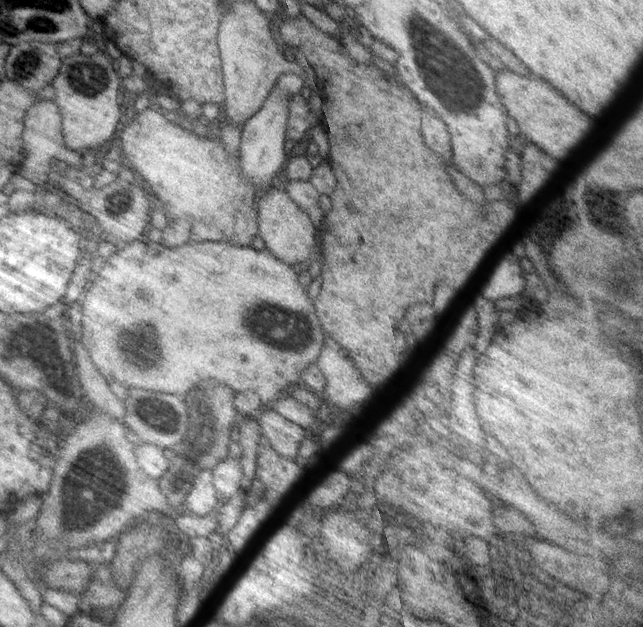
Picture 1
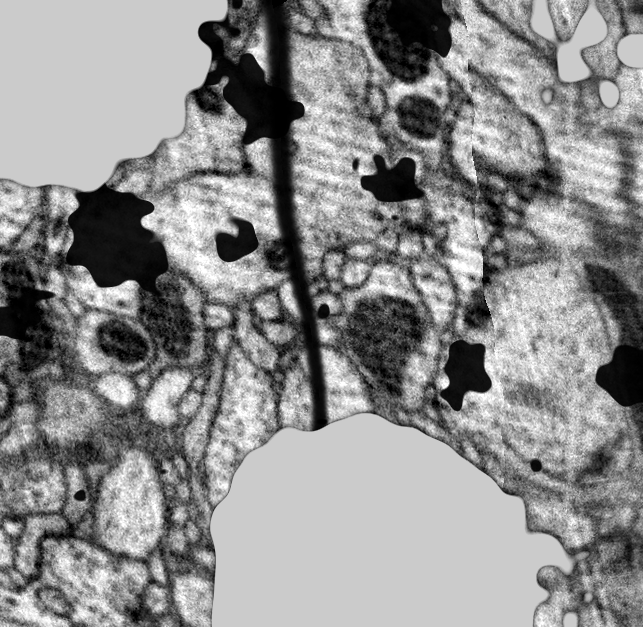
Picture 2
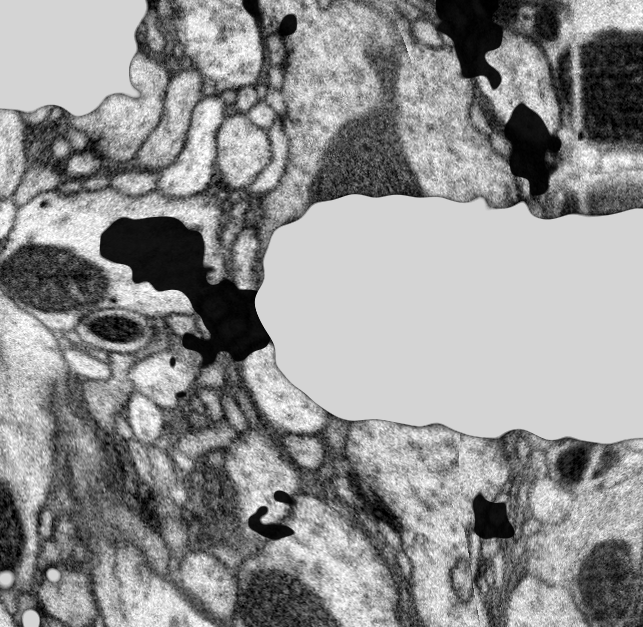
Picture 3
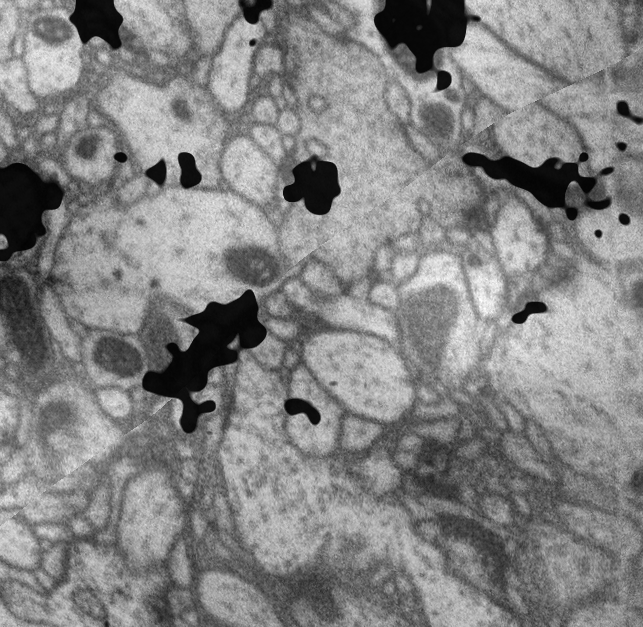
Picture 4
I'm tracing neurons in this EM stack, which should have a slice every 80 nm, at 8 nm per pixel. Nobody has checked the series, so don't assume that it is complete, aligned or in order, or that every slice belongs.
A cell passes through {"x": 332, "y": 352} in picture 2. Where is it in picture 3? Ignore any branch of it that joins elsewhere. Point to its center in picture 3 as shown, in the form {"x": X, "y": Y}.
{"x": 287, "y": 391}

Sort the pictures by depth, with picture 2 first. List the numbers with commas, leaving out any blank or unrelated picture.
2, 4, 1, 3

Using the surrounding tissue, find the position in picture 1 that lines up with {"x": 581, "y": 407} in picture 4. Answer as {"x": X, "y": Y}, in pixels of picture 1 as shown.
{"x": 554, "y": 444}

